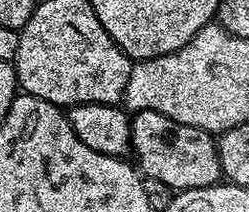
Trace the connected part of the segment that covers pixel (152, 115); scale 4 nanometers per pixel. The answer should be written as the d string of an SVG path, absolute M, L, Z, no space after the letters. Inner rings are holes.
M138 111L132 116L129 128L131 129L131 151L135 158L136 166L139 168L145 179L154 179L155 181L164 181L167 185L171 185L173 192L186 191L187 189L203 189L210 187L216 183L222 182L221 162L219 161L219 153L217 152L217 139L212 134L198 127L188 127L179 121L171 121L171 117L163 117L163 113L155 113L154 111Z

